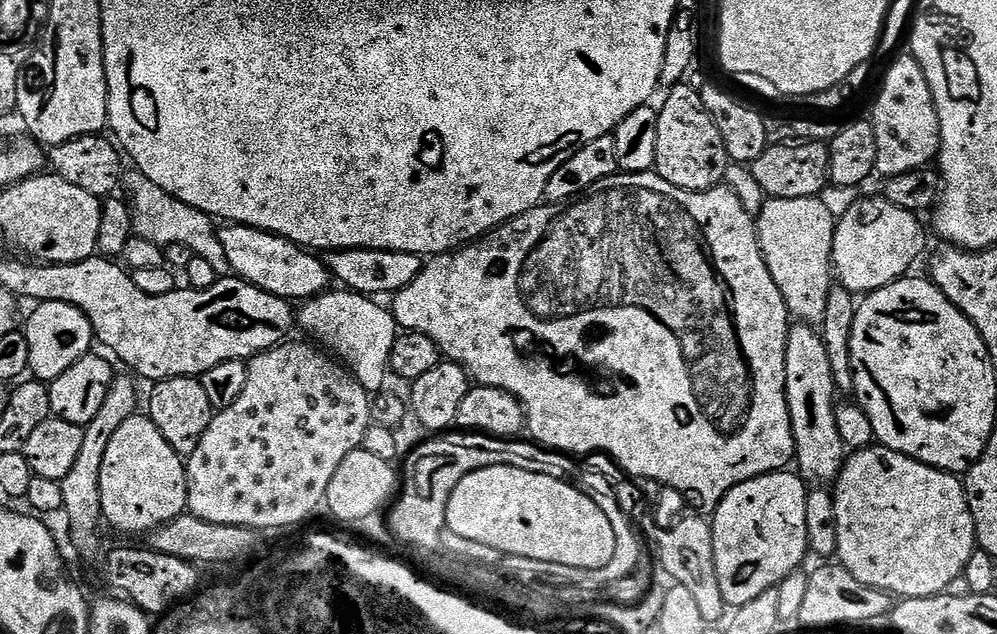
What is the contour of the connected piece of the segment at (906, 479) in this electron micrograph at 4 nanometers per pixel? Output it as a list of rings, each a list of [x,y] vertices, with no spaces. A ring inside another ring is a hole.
[[[883,446],[855,449],[845,459],[844,465],[840,467],[840,475],[834,481],[834,491],[831,495],[834,504],[834,517],[837,523],[837,550],[835,555],[838,557],[839,563],[843,564],[846,570],[850,570],[850,574],[854,574],[854,578],[858,578],[858,582],[882,590],[893,597],[926,598],[927,596],[943,594],[946,586],[954,578],[964,574],[966,562],[970,562],[970,554],[977,551],[974,518],[970,514],[970,506],[966,502],[963,479],[959,475],[944,472],[941,468],[932,468],[929,464],[918,462],[906,454],[898,454],[894,450]]]

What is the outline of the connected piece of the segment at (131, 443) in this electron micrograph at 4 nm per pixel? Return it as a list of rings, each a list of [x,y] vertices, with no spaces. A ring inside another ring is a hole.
[[[137,414],[131,416],[126,422],[122,422],[121,428],[114,433],[114,438],[110,438],[110,446],[106,446],[106,458],[102,458],[102,478],[100,479],[102,486],[102,510],[104,511],[104,520],[112,523],[120,532],[129,532],[130,535],[136,536],[139,532],[151,534],[160,528],[163,524],[168,524],[174,518],[185,515],[188,507],[188,470],[185,461],[173,450],[170,442],[166,442],[166,438],[162,438],[162,434],[158,430],[158,426],[154,426],[154,422],[148,419],[147,415]]]

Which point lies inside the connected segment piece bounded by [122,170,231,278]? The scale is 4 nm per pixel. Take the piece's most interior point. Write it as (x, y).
(157, 217)

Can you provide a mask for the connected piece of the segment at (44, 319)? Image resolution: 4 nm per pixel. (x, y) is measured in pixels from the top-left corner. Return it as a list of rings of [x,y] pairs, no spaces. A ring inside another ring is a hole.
[[[46,302],[37,303],[36,308],[28,316],[28,321],[23,321],[22,331],[30,346],[30,362],[28,363],[31,375],[41,382],[51,382],[56,380],[74,362],[78,362],[83,356],[89,355],[93,351],[94,337],[92,334],[92,324],[74,306],[66,302]]]

